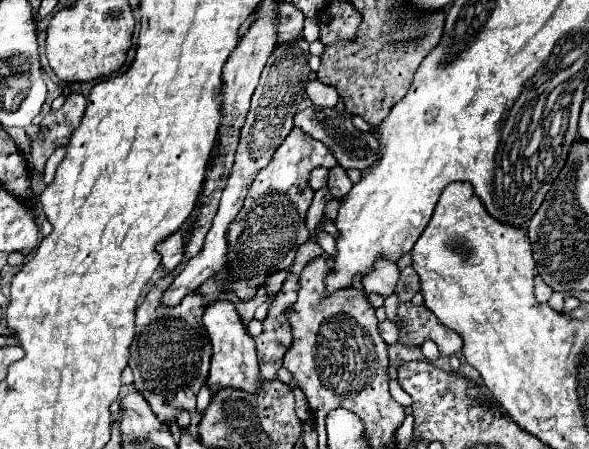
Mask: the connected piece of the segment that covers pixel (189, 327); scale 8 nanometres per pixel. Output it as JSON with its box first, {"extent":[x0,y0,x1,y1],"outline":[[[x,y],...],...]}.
{"extent":[130,266,212,424],"outline":[[[182,266],[160,278],[146,294],[144,302],[136,308],[136,336],[130,348],[134,386],[148,400],[162,424],[176,422],[182,410],[196,410],[196,396],[206,384],[212,352],[208,332],[202,324],[202,312],[206,310],[206,304],[198,290],[186,294],[184,300],[174,308],[166,308],[162,304],[162,292],[166,292],[180,270]]]}

